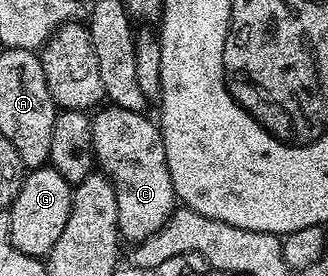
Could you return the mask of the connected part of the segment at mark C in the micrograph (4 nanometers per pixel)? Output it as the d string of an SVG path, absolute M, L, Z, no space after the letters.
M111 104L97 109L92 119L92 151L96 153L95 165L112 179L112 188L118 202L118 228L120 237L125 243L135 244L154 236L177 209L178 199L174 192L174 184L170 180L170 168L166 160L164 137L160 135L160 127L155 121L147 118L147 113L130 112L126 108L118 108Z

